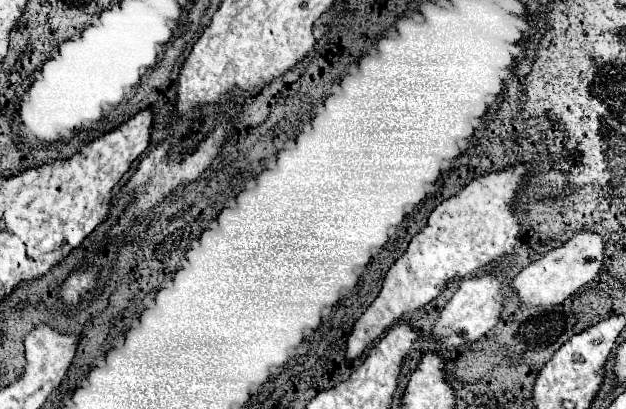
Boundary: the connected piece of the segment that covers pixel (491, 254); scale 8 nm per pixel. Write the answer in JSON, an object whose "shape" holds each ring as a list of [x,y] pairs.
{"shape":[[[516,165],[514,169],[478,177],[430,213],[428,225],[412,237],[406,253],[398,257],[386,273],[374,303],[354,323],[346,341],[348,361],[358,359],[362,351],[372,341],[380,339],[398,319],[434,301],[442,291],[442,285],[448,285],[452,279],[464,279],[470,273],[478,273],[482,267],[490,267],[494,261],[512,253],[520,233],[520,225],[514,219],[514,203],[526,173],[526,165]]]}

